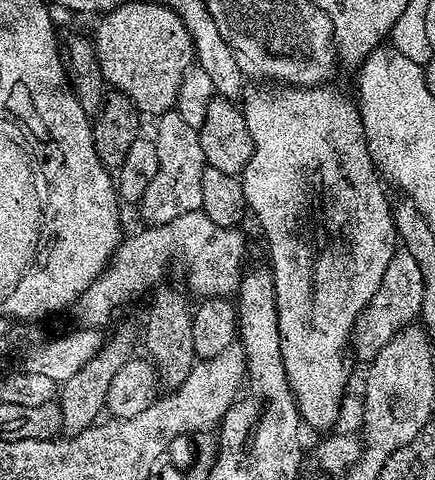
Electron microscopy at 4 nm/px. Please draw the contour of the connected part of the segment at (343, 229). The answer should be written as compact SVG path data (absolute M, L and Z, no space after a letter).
M268 87L260 88L264 89L249 88L242 98L246 127L250 127L250 135L254 139L254 155L250 155L250 163L246 163L242 174L244 194L251 216L256 216L261 231L268 236L268 257L272 260L270 268L276 292L282 359L288 386L296 397L296 409L300 413L301 422L307 428L309 425L312 429L331 430L333 428L331 425L340 417L340 404L344 401L344 388L348 385L348 353L350 357L350 342L356 320L370 303L370 299L374 299L374 295L380 290L382 275L386 275L386 267L390 265L390 259L398 248L396 224L392 218L393 206L388 205L388 197L384 194L385 182L372 161L360 110L351 96L348 98L346 94L339 93L336 89L328 89L332 87L280 87L277 88L277 93L271 93L268 90L271 88Z

